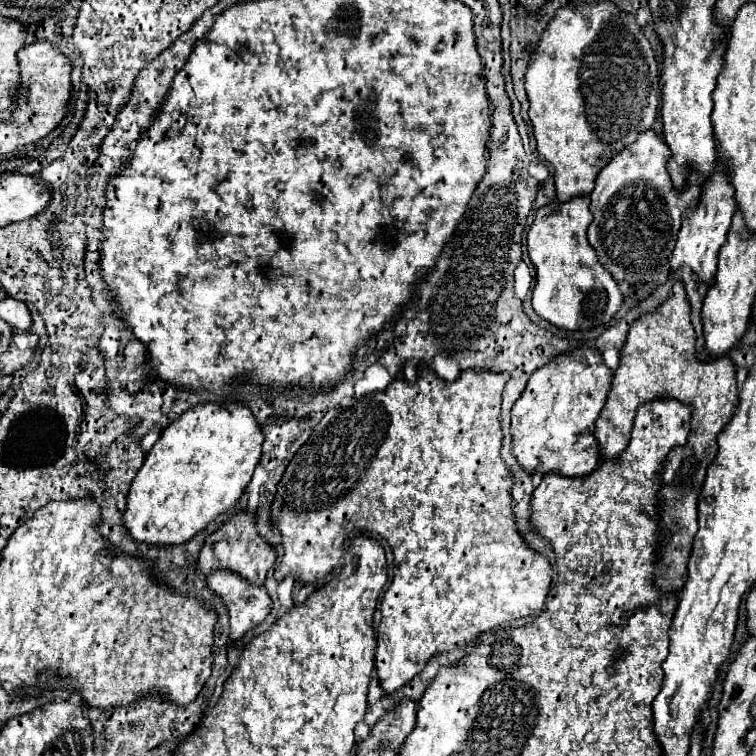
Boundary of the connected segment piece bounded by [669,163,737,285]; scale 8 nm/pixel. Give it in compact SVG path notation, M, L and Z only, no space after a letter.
M717 163L717 171L707 179L707 183L703 183L703 191L701 191L697 209L691 209L685 213L685 219L683 219L683 225L681 225L681 231L677 237L677 247L669 261L671 271L677 271L683 265L687 265L687 267L691 267L691 271L699 283L711 285L715 279L715 273L717 273L717 255L719 255L721 245L727 239L727 231L731 227L735 209L737 209L737 205L733 199L733 187L729 185L721 163Z

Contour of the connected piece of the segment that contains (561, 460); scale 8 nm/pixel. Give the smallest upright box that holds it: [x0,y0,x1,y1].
[511,349,611,475]

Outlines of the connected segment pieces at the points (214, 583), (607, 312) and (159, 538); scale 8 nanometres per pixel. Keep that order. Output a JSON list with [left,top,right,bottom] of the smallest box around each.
[[207,571,271,641],[527,197,623,329],[123,403,263,547]]

